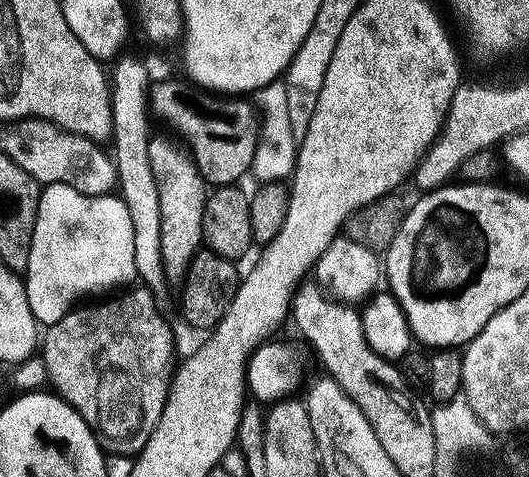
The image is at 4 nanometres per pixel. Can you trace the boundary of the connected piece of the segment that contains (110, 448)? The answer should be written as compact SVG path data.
M145 286L130 291L122 294L127 296L110 300L107 304L94 302L91 308L75 307L63 320L49 325L40 344L40 357L46 363L53 391L71 404L84 422L88 422L102 445L102 451L110 456L134 458L144 450L144 446L148 446L156 426L162 421L172 378L170 366L174 362L174 346L168 338L168 328L154 305L155 293Z

